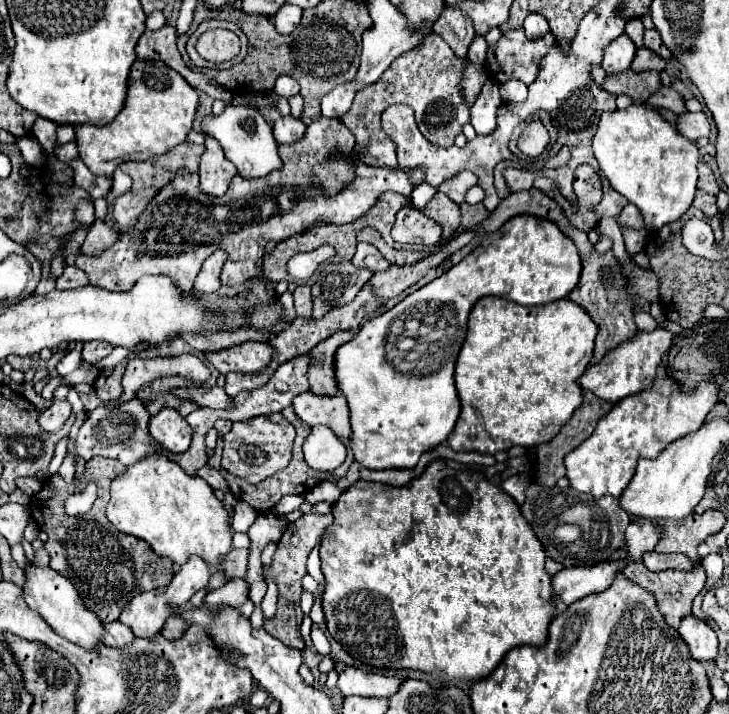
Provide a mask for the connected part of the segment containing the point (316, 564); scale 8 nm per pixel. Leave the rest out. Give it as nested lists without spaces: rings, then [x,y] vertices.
[[[320,543],[314,547],[307,560],[308,574],[311,575],[318,584],[316,591],[313,593],[314,598],[316,598],[316,595],[320,595],[320,593],[322,593],[322,587],[320,587],[320,585],[322,585],[322,581],[324,581],[324,576],[321,571],[319,549]]]

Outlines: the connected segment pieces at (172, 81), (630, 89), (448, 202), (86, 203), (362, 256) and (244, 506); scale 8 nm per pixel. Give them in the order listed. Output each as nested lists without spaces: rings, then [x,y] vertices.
[[[134,61],[128,79],[128,97],[120,115],[104,127],[76,127],[80,159],[94,175],[102,175],[112,181],[114,171],[122,161],[148,161],[184,143],[192,131],[198,105],[198,91],[190,87],[180,73],[162,61]]]
[[[624,71],[620,75],[608,75],[606,83],[602,85],[602,89],[618,95],[618,93],[626,93],[630,95],[634,101],[646,101],[652,93],[656,93],[662,87],[660,81],[660,73],[662,71]]]
[[[437,192],[421,211],[442,225],[444,239],[450,239],[460,225],[460,207],[444,193]]]
[[[81,199],[76,207],[76,219],[80,225],[92,225],[95,221],[93,200]]]
[[[358,243],[356,253],[352,257],[352,265],[354,267],[366,267],[372,273],[384,271],[390,267],[390,263],[378,253],[378,249],[374,245],[368,245],[368,243]]]
[[[238,501],[234,507],[234,515],[232,515],[232,529],[235,532],[246,533],[254,521],[256,521],[258,513],[256,509],[252,509],[248,503]]]

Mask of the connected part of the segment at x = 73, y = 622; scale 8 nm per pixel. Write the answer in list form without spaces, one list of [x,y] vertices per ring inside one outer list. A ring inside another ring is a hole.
[[[28,567],[26,569],[26,587],[24,587],[24,601],[34,609],[38,611],[44,621],[64,639],[80,645],[80,647],[86,647],[90,651],[98,651],[98,645],[102,643],[102,637],[104,637],[104,623],[100,621],[100,617],[90,611],[82,597],[78,595],[78,591],[72,587],[72,583],[52,571],[50,567],[44,567],[44,569],[36,569],[36,567]]]

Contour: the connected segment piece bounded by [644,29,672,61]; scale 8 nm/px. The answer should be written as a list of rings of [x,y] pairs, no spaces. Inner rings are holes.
[[[646,29],[646,31],[644,31],[644,43],[646,43],[648,49],[652,49],[654,53],[658,53],[658,55],[664,57],[666,61],[672,59],[672,51],[662,43],[662,37],[660,37],[660,33],[658,33],[656,29]]]

